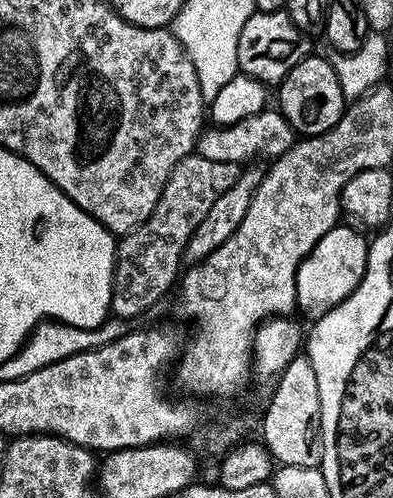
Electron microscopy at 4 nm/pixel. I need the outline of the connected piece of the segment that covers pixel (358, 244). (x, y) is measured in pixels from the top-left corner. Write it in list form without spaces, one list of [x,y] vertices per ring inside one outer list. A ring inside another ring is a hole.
[[[346,224],[337,225],[325,232],[325,236],[317,240],[313,252],[309,252],[309,256],[305,256],[305,260],[297,268],[296,307],[300,311],[303,309],[311,320],[317,320],[332,306],[341,304],[343,299],[350,296],[361,284],[363,274],[367,270],[368,245],[366,237],[363,239]]]

